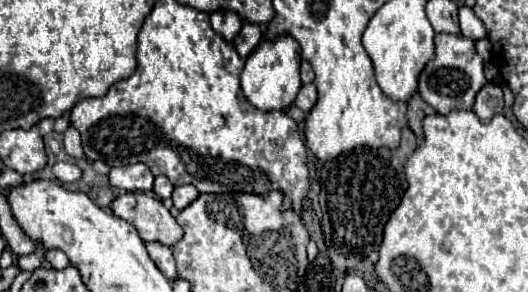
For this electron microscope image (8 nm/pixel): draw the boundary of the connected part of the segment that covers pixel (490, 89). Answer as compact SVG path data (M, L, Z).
M486 83L478 95L476 95L476 103L472 107L472 111L478 115L480 121L490 121L494 115L502 113L504 109L504 97L502 97L502 89L494 83Z

